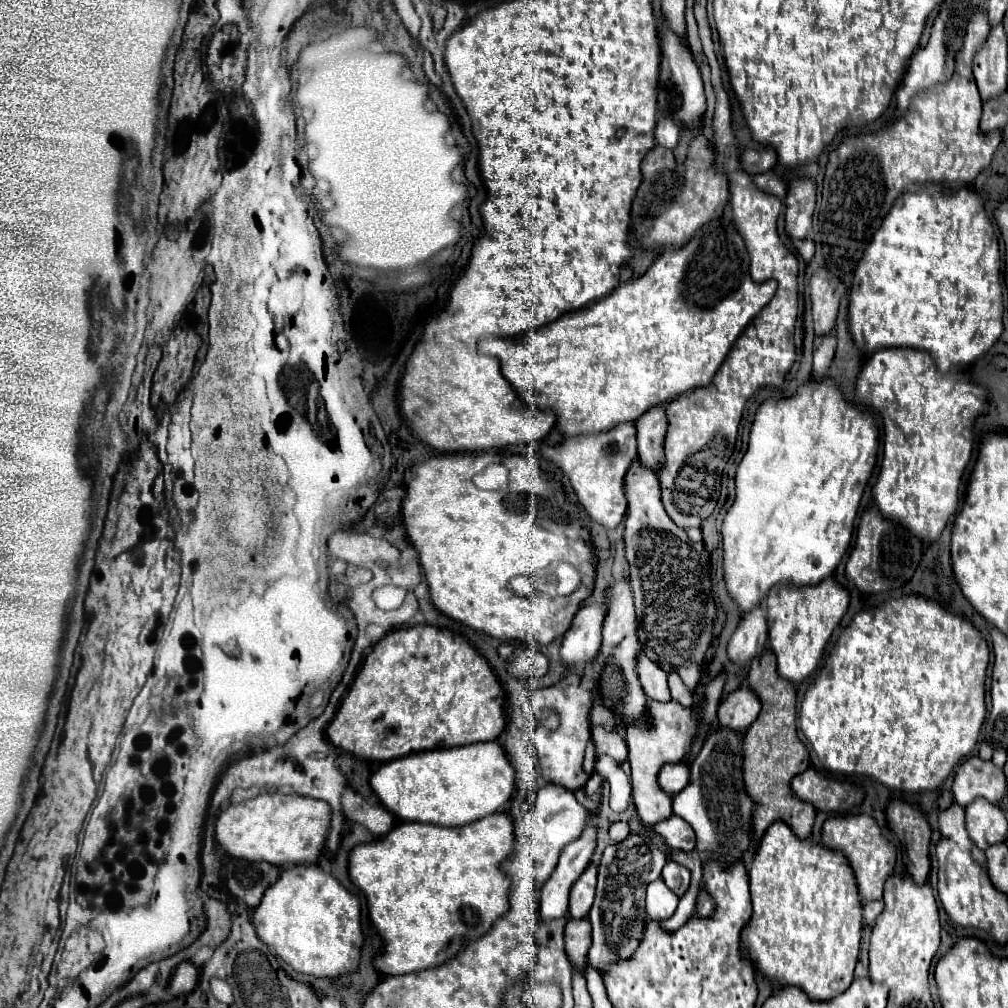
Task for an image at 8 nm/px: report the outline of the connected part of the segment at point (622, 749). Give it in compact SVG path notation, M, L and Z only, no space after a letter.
M595 729L593 733L593 743L595 743L595 763L599 761L601 755L611 757L617 765L621 765L627 759L627 745L623 741L623 733L605 733L603 729Z

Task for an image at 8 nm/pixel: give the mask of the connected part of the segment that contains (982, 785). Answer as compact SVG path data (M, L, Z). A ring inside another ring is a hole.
M969 757L957 767L951 791L953 801L961 807L967 807L977 797L999 805L999 801L1007 795L1007 783L1003 771L997 769L991 761Z

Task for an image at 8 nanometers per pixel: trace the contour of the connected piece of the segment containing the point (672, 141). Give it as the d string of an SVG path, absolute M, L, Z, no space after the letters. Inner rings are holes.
M660 118L655 127L655 143L667 149L675 149L679 141L681 125L675 123L673 119Z

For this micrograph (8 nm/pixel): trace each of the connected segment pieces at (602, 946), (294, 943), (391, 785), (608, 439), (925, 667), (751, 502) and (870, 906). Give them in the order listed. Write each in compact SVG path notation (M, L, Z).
M629 835L625 841L609 845L603 851L597 895L589 911L593 929L589 963L597 973L603 975L603 967L607 967L607 963L615 963L615 959L631 959L635 947L639 947L639 935L643 935L643 927L647 925L645 887L661 875L663 865L665 855L659 851L659 847L649 847L647 841L635 841L635 835Z
M293 865L281 871L275 887L269 887L253 911L253 925L257 937L273 947L273 951L289 963L297 973L313 975L313 977L339 977L347 971L357 971L361 963L361 949L365 943L365 935L361 929L361 913L359 899L349 893L333 875L321 871L315 865Z
M497 741L413 753L377 769L371 787L381 803L403 821L467 825L501 809L515 789L515 769Z
M623 423L623 427L615 427L615 431L605 431L603 435L569 437L559 445L545 447L541 451L543 459L557 465L569 477L571 487L591 521L603 525L605 529L615 529L627 511L625 475L631 463L637 459L635 433L635 423Z
M905 595L901 599L889 599L875 609L859 611L851 623L841 631L839 639L835 641L833 649L829 651L823 669L817 673L815 681L805 691L805 699L801 705L801 731L811 741L815 753L823 761L823 765L831 771L839 773L857 773L857 775L871 775L881 781L891 791L901 793L919 793L919 791L933 791L937 789L945 777L965 759L977 743L977 735L981 731L985 719L985 673L989 665L989 647L979 629L965 619L963 615L949 613L947 609L939 607L933 599L923 599L923 595Z
M825 375L821 379L809 377L803 385L797 387L797 391L791 397L783 397L783 399L771 397L771 399L765 399L759 405L759 409L755 413L755 419L753 419L747 453L743 455L743 459L741 459L741 463L737 467L735 503L727 511L727 515L723 519L723 525L721 525L723 549L725 549L725 583L727 583L729 595L737 601L741 613L747 613L753 607L757 607L767 597L769 589L775 583L785 583L785 585L795 585L795 587L817 585L819 581L823 581L825 577L829 577L835 571L835 567L839 565L843 553L847 551L847 547L851 543L853 523L855 523L855 517L857 517L859 501L861 501L863 489L867 485L867 479L873 473L873 467L875 467L875 461L877 461L877 451L879 451L879 427L877 427L877 421L869 413L865 413L865 411L857 409L855 405L851 405L843 397L843 391L835 383L835 379L831 379L829 375Z
M869 901L863 905L863 919L867 925L873 925L877 921L877 915L883 913L883 901Z

